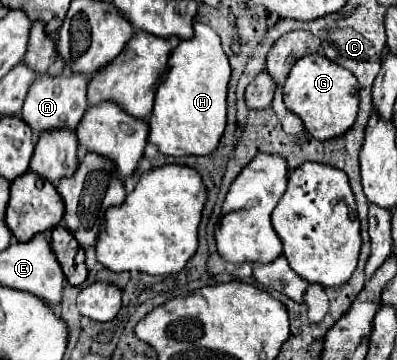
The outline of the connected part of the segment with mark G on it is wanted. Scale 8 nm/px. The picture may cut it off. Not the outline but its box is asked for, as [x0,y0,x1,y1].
[283,54,359,140]

